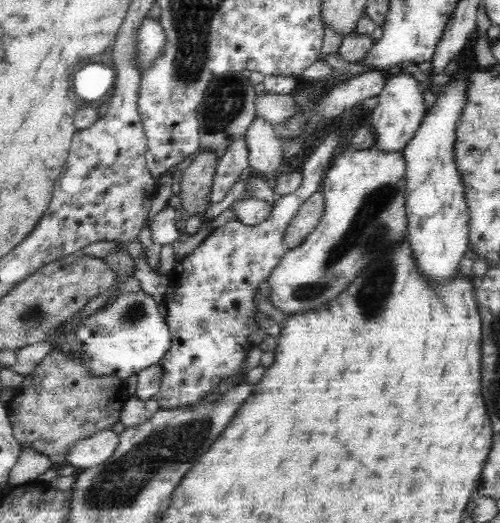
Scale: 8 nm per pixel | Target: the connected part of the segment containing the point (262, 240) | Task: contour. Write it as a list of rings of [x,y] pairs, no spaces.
[[[339,128],[335,130],[329,130],[324,137],[322,138],[322,143],[316,148],[316,150],[310,154],[307,160],[303,164],[303,171],[301,173],[301,184],[299,184],[299,188],[295,190],[295,192],[291,194],[286,194],[285,196],[281,196],[277,198],[276,203],[274,204],[271,214],[268,216],[268,219],[265,222],[256,224],[256,225],[246,225],[242,222],[239,222],[237,219],[230,220],[223,224],[223,226],[217,227],[211,231],[211,233],[201,242],[199,246],[197,246],[191,254],[185,255],[185,257],[179,259],[177,261],[176,266],[173,268],[172,272],[169,273],[169,282],[167,290],[164,294],[163,304],[165,305],[167,314],[165,316],[166,323],[168,324],[168,328],[171,331],[171,348],[169,351],[161,358],[159,366],[162,369],[162,380],[160,384],[159,392],[156,394],[155,400],[159,403],[159,407],[161,410],[177,410],[179,407],[191,407],[195,406],[197,402],[205,401],[205,398],[210,392],[213,392],[218,386],[227,382],[227,380],[233,380],[233,378],[238,378],[235,384],[231,387],[239,386],[243,383],[246,383],[247,373],[243,371],[245,368],[245,357],[247,357],[247,352],[249,350],[253,350],[253,343],[250,342],[249,337],[251,334],[257,332],[259,330],[259,323],[256,319],[256,314],[259,312],[258,304],[255,300],[255,295],[259,293],[259,284],[261,282],[265,282],[270,277],[272,270],[279,264],[279,261],[283,258],[283,255],[286,253],[284,244],[283,244],[283,236],[287,230],[287,226],[291,222],[291,219],[295,216],[295,213],[300,210],[300,206],[307,202],[308,198],[319,191],[319,184],[321,184],[321,180],[323,180],[323,174],[326,173],[327,167],[331,164],[331,157],[333,157],[333,152],[337,150],[337,146],[339,146],[339,142],[341,142]]]

